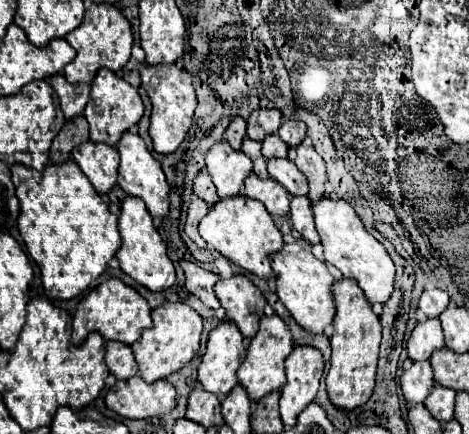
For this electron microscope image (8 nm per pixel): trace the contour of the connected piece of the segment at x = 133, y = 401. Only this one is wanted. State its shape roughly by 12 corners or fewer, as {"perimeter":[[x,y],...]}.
{"perimeter":[[140,376],[118,380],[106,406],[126,418],[152,418],[176,406],[174,386]]}

